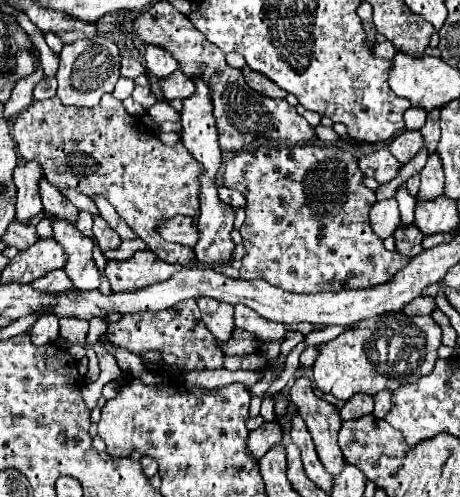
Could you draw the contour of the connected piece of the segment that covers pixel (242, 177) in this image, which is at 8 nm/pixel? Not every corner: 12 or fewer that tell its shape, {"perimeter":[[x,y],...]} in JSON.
{"perimeter":[[261,145],[247,199],[241,277],[359,289],[409,263],[373,233],[351,153]]}

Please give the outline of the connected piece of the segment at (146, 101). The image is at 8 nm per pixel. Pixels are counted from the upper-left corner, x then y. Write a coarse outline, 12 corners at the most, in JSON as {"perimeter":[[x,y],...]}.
{"perimeter":[[135,87],[131,97],[145,109],[153,107],[153,99],[147,87]]}

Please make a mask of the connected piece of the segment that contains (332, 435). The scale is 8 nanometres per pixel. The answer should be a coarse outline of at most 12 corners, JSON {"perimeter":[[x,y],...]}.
{"perimeter":[[295,379],[289,399],[307,423],[323,467],[337,475],[341,417],[315,397],[311,381]]}

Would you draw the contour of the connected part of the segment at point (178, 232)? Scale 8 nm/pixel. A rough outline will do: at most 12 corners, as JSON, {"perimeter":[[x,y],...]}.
{"perimeter":[[177,215],[161,221],[165,241],[193,247],[197,225],[191,217]]}

